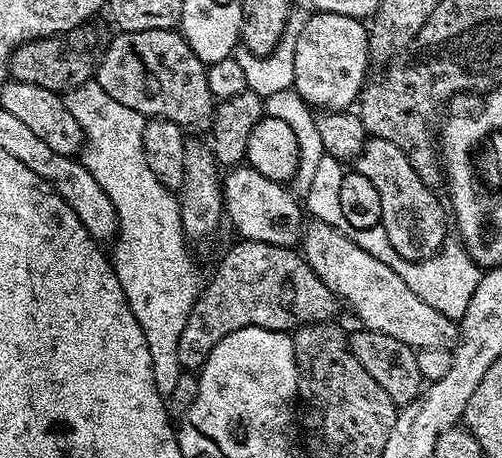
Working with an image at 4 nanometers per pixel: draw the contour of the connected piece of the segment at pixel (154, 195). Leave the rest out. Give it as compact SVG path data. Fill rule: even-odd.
M96 80L77 86L65 95L65 99L68 112L76 116L76 124L80 124L84 135L80 160L88 168L88 172L96 176L96 184L100 184L100 188L108 192L108 200L112 200L116 208L118 232L113 243L114 254L112 250L114 271L120 280L120 288L124 288L124 296L132 308L132 316L136 316L144 332L144 340L148 340L148 353L152 355L152 376L156 380L156 388L164 396L169 396L184 372L178 363L180 332L184 332L184 324L188 324L188 316L204 285L204 278L198 275L198 266L190 255L188 239L182 233L179 199L164 184L160 184L152 168L148 168L146 149L142 143L147 119L140 112L124 108L120 100L112 100L112 96L108 96L108 92L104 92L104 88L100 88Z

